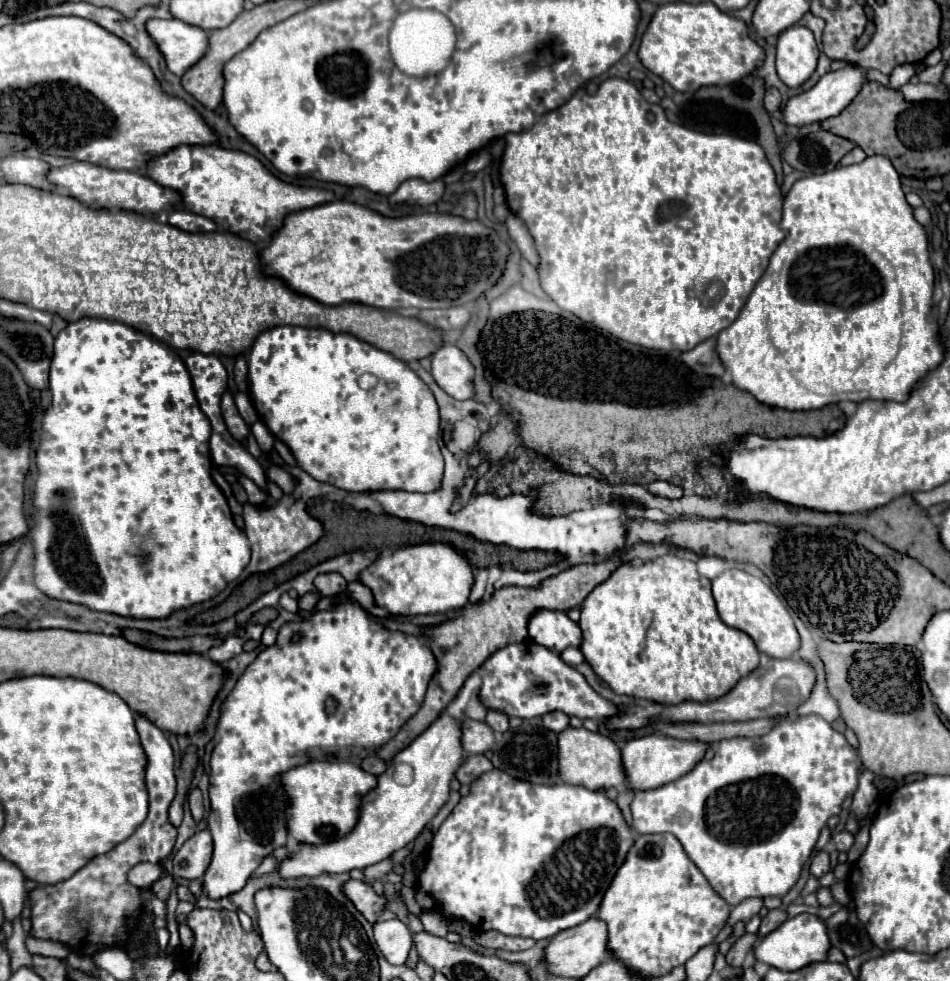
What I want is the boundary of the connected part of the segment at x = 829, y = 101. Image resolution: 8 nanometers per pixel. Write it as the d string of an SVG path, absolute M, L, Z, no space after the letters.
M846 65L846 69L830 71L810 91L792 97L784 107L782 119L788 125L802 127L802 125L814 123L814 121L824 121L828 117L834 117L834 115L838 115L840 111L844 111L852 103L852 99L856 97L856 93L860 93L864 83L866 83L866 69L860 67L860 65Z

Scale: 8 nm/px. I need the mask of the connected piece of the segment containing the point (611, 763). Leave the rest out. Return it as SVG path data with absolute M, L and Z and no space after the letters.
M568 727L558 735L558 759L560 759L560 779L570 785L582 785L592 791L606 791L610 787L626 787L626 773L620 757L620 747L606 735L592 733L584 727Z

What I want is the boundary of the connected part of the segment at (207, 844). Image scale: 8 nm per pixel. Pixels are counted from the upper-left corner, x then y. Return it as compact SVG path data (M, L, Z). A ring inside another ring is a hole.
M208 829L192 835L174 855L174 875L184 879L200 879L212 861L212 835Z

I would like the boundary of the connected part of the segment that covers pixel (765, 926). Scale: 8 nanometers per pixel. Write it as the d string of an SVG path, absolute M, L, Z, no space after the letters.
M780 907L780 909L772 909L768 911L768 915L762 919L762 925L758 929L758 939L766 937L768 933L772 933L776 927L780 927L782 923L786 921L786 911Z

